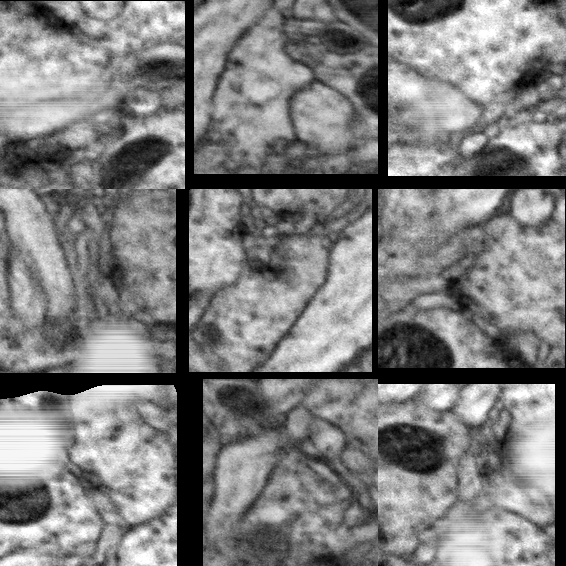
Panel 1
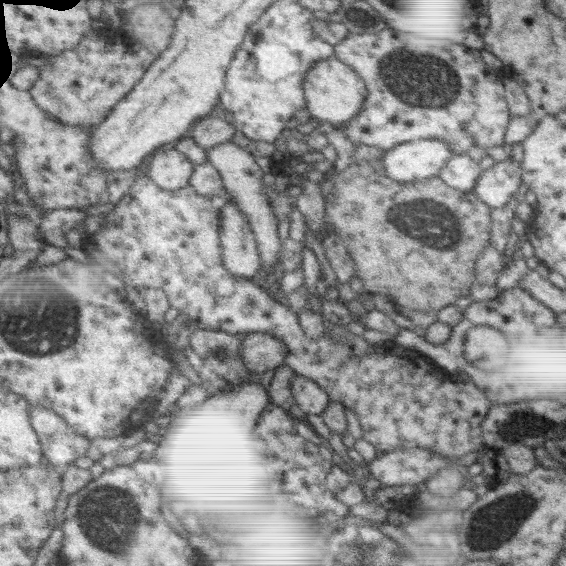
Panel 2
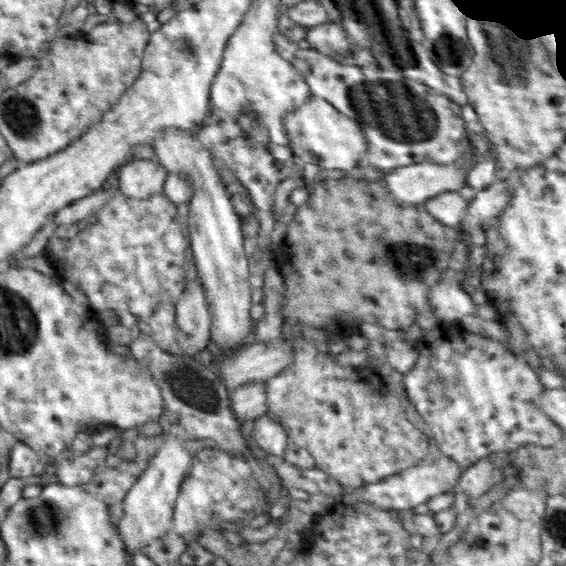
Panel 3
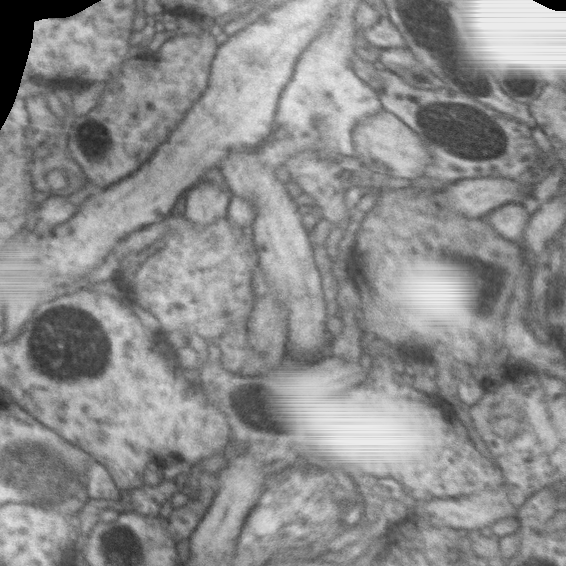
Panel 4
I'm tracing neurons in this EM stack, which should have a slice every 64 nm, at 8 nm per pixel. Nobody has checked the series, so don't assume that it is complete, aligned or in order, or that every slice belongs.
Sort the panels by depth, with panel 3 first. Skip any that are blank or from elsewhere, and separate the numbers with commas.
3, 4, 1, 2

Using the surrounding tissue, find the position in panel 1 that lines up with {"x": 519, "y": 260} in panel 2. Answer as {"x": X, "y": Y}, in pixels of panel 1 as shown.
{"x": 499, "y": 478}

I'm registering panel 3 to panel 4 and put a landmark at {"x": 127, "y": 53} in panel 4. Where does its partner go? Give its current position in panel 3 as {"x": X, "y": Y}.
{"x": 57, "y": 32}

